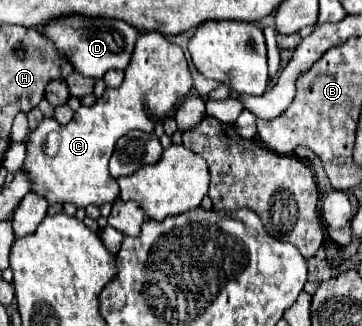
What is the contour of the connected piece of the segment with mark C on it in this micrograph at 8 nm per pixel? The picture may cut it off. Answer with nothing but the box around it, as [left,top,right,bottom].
[23,32,193,208]

